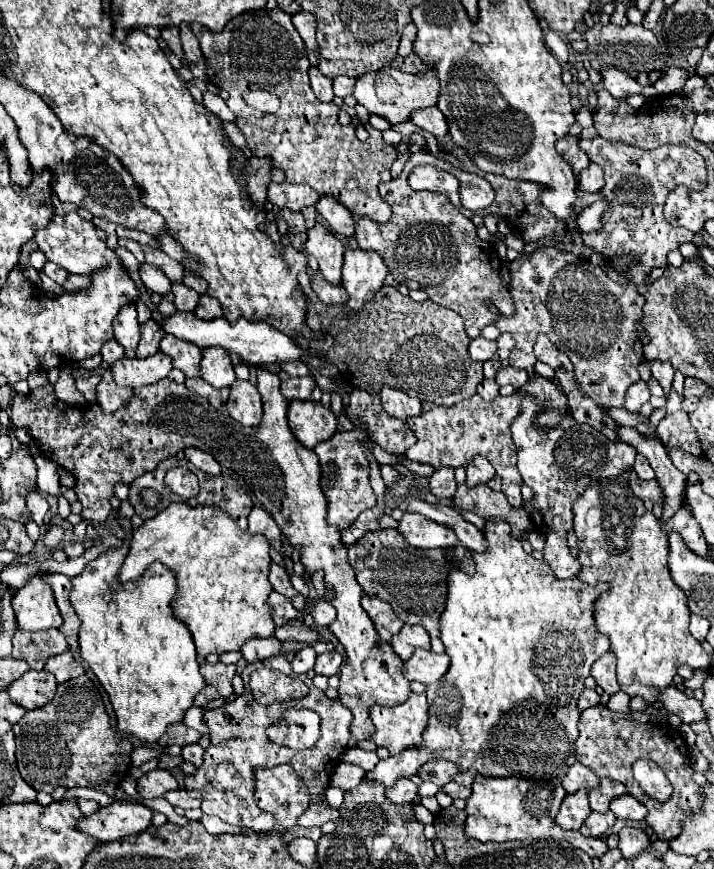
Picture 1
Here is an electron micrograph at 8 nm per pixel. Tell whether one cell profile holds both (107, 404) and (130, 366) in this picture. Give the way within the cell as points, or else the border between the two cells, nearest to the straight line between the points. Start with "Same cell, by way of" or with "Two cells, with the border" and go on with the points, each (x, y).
Two cells, with the border (110, 368), (112, 369), (112, 378), (115, 378), (117, 385), (132, 387), (133, 389)

